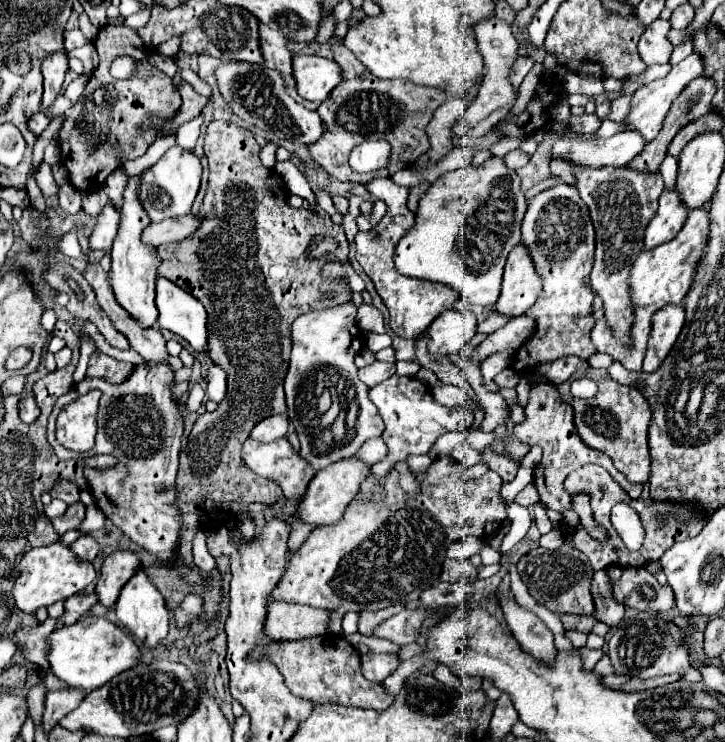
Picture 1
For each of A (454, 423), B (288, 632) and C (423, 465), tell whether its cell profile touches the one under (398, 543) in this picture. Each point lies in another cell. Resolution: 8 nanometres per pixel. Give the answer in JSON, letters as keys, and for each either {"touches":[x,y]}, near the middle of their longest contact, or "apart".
{"A":{"touches":[383,488]},"B":{"touches":[309,606]},"C":{"touches":[428,469]}}

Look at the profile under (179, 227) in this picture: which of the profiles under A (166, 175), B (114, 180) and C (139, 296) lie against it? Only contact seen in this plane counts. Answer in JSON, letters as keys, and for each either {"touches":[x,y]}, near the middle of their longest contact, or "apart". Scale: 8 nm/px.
{"A":{"touches":[169,217]},"B":"apart","C":{"touches":[144,241]}}

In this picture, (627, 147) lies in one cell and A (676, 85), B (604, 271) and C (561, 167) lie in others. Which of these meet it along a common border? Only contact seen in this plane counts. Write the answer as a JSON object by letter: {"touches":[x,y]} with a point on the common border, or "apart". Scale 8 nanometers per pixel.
{"A":{"touches":[639,132]},"B":{"touches":[599,168]},"C":{"touches":[562,161]}}

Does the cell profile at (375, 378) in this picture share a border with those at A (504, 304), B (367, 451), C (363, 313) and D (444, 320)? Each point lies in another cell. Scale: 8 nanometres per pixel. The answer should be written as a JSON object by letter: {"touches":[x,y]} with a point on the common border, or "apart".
{"A":"apart","B":"apart","C":"apart","D":"apart"}

